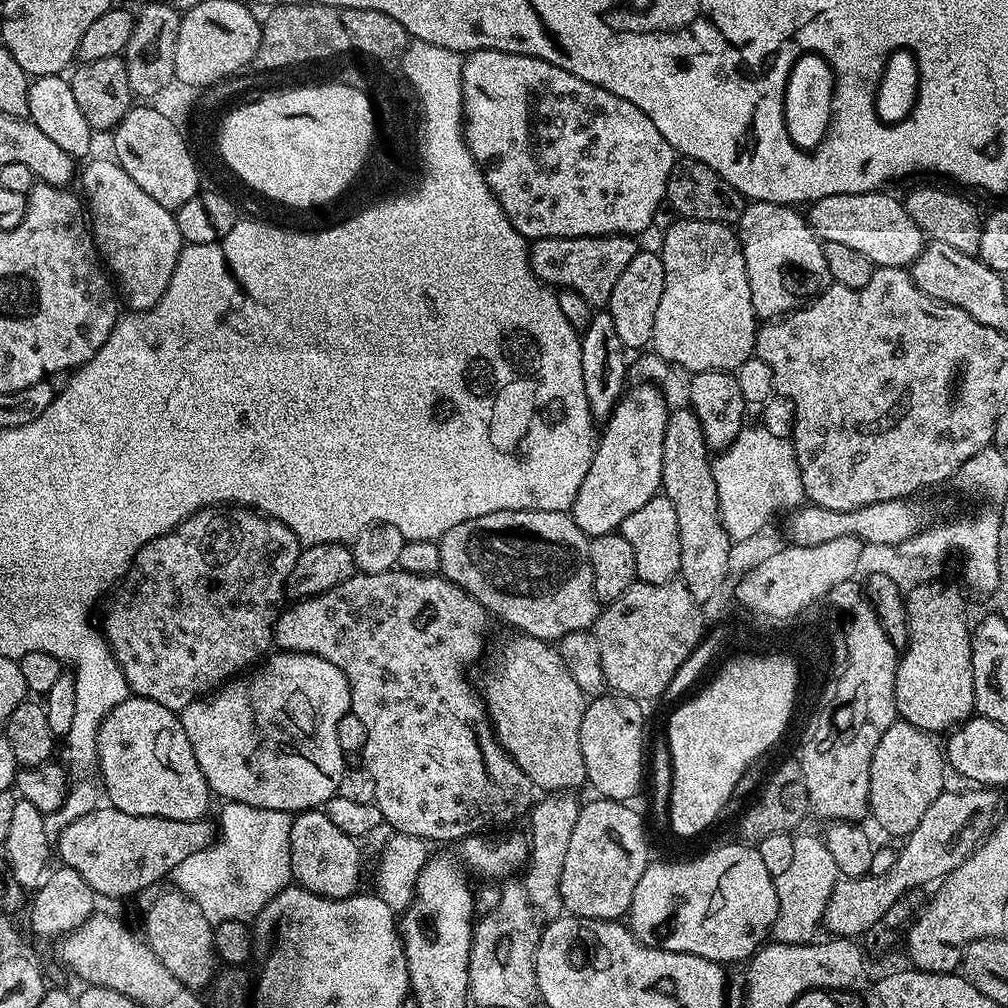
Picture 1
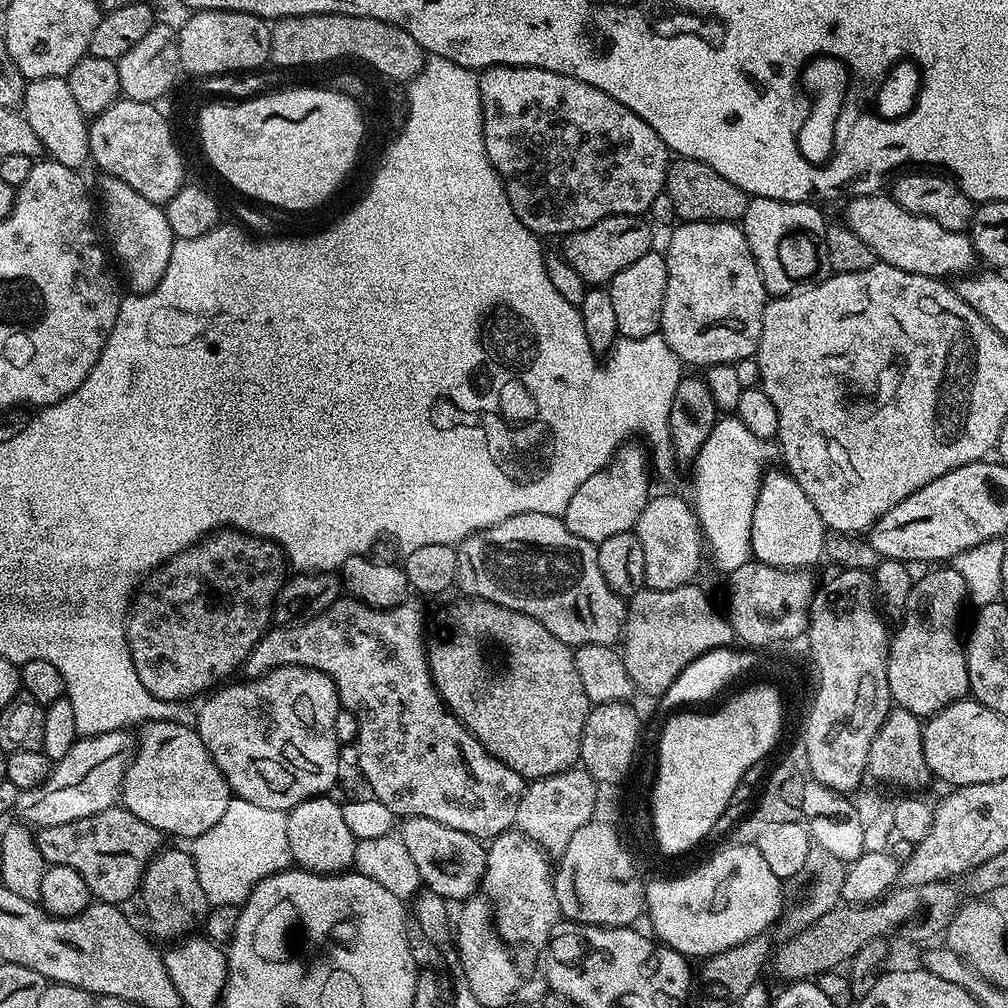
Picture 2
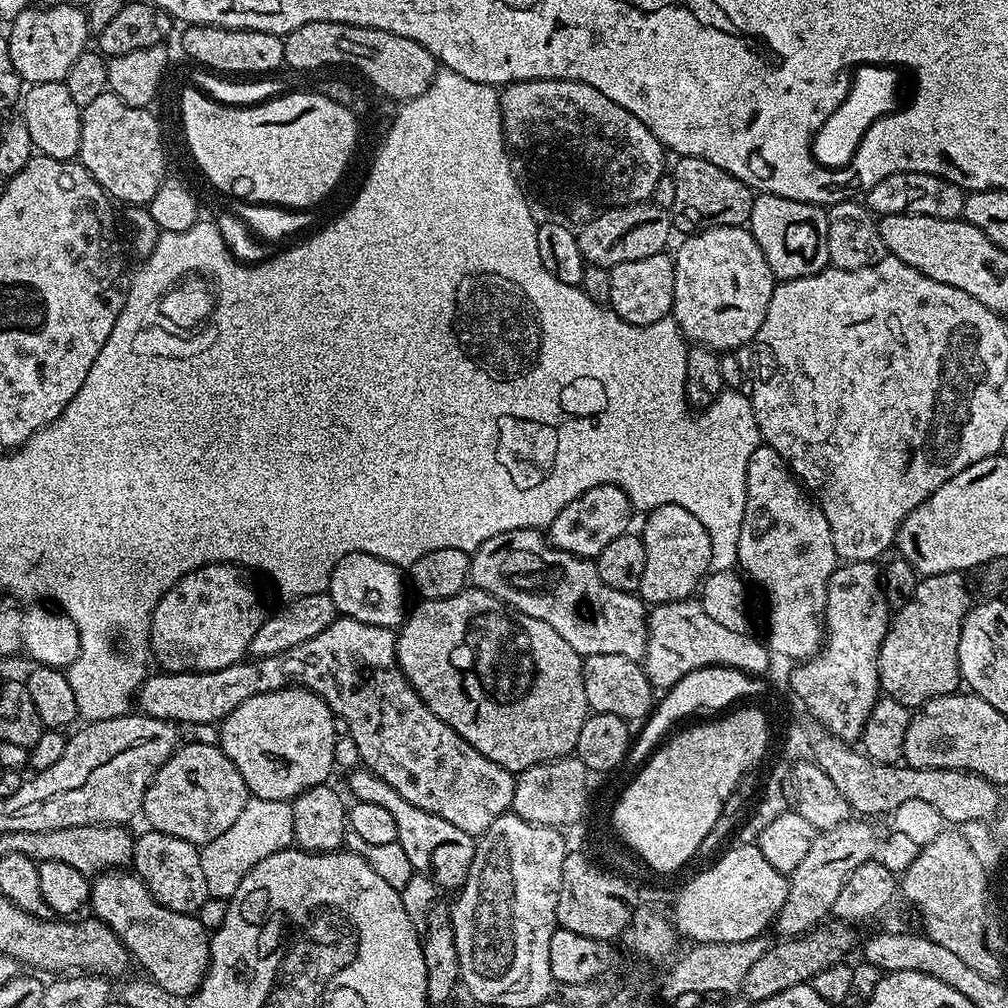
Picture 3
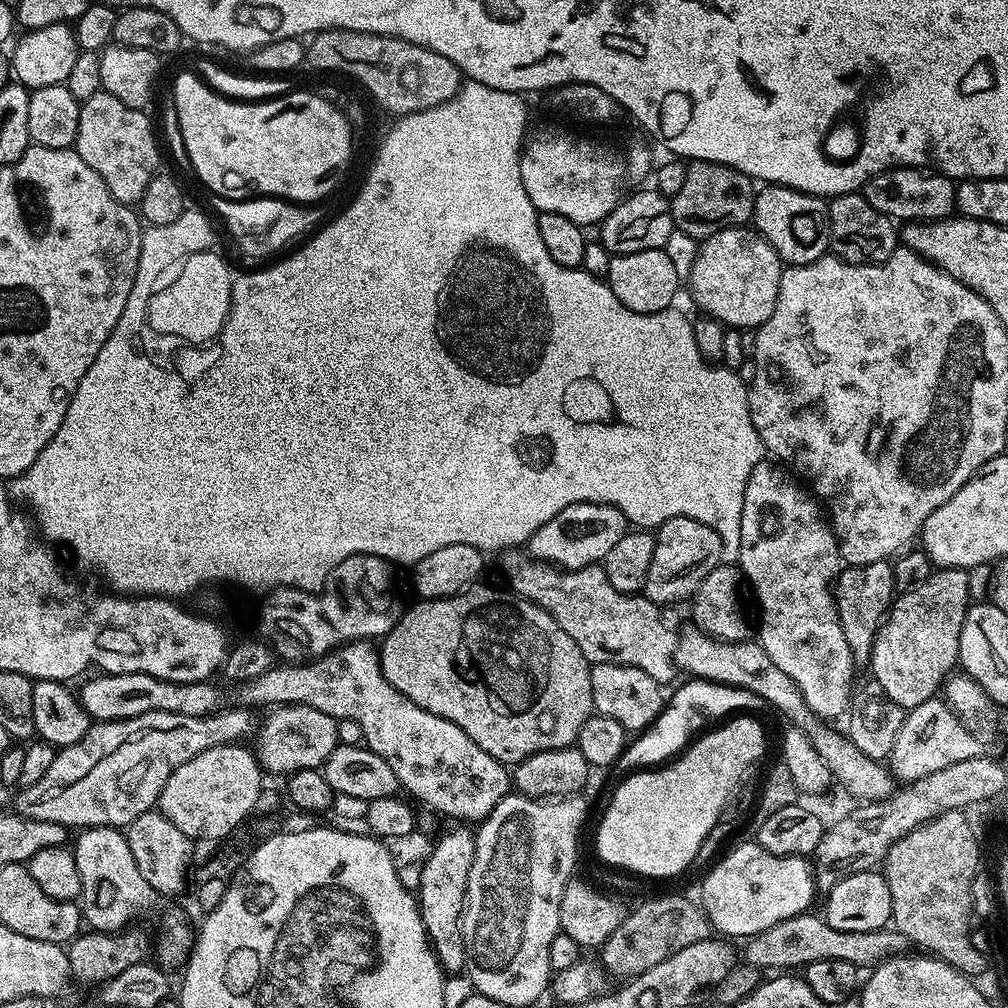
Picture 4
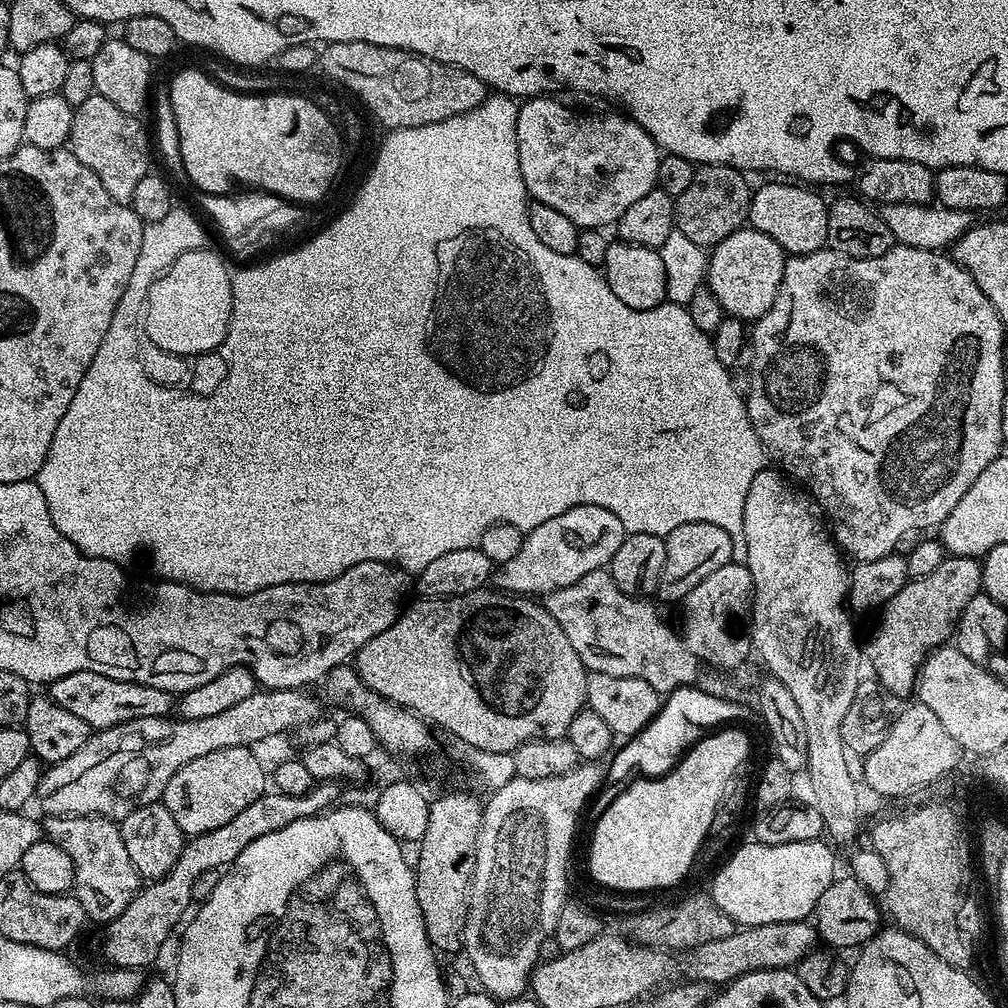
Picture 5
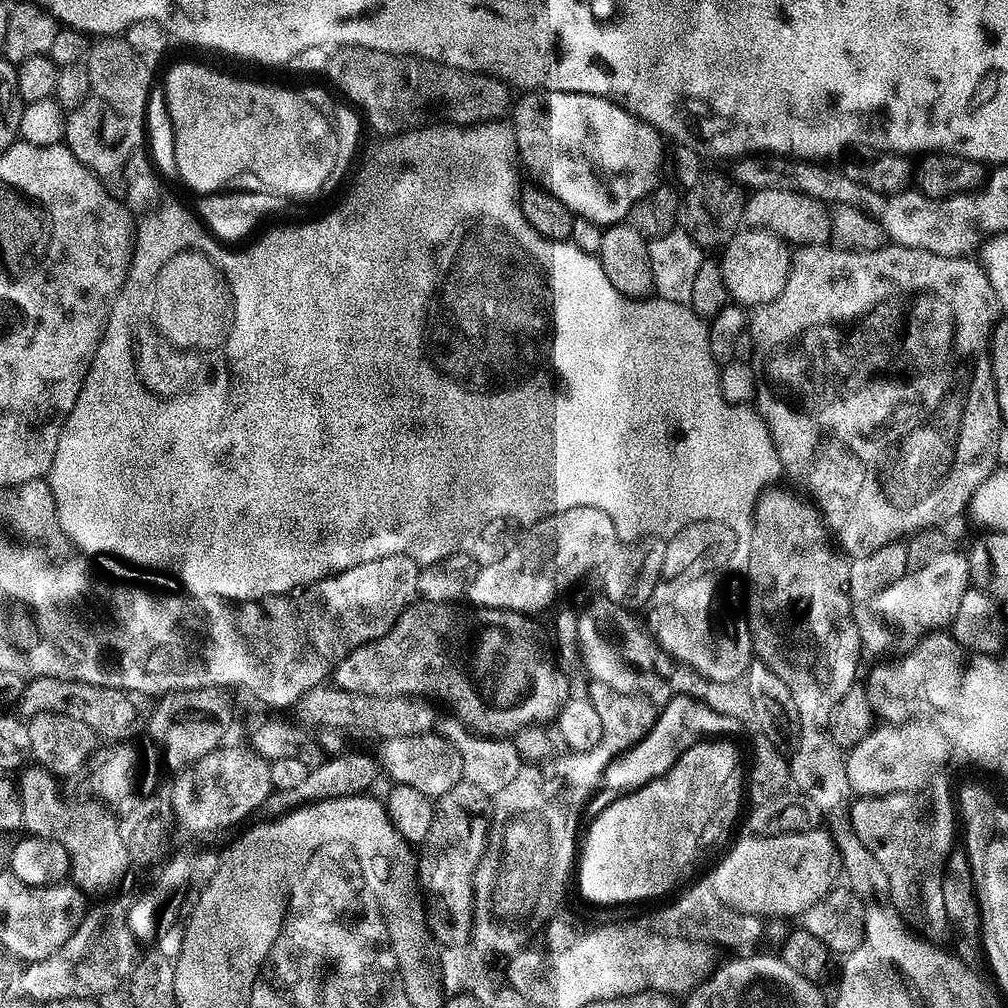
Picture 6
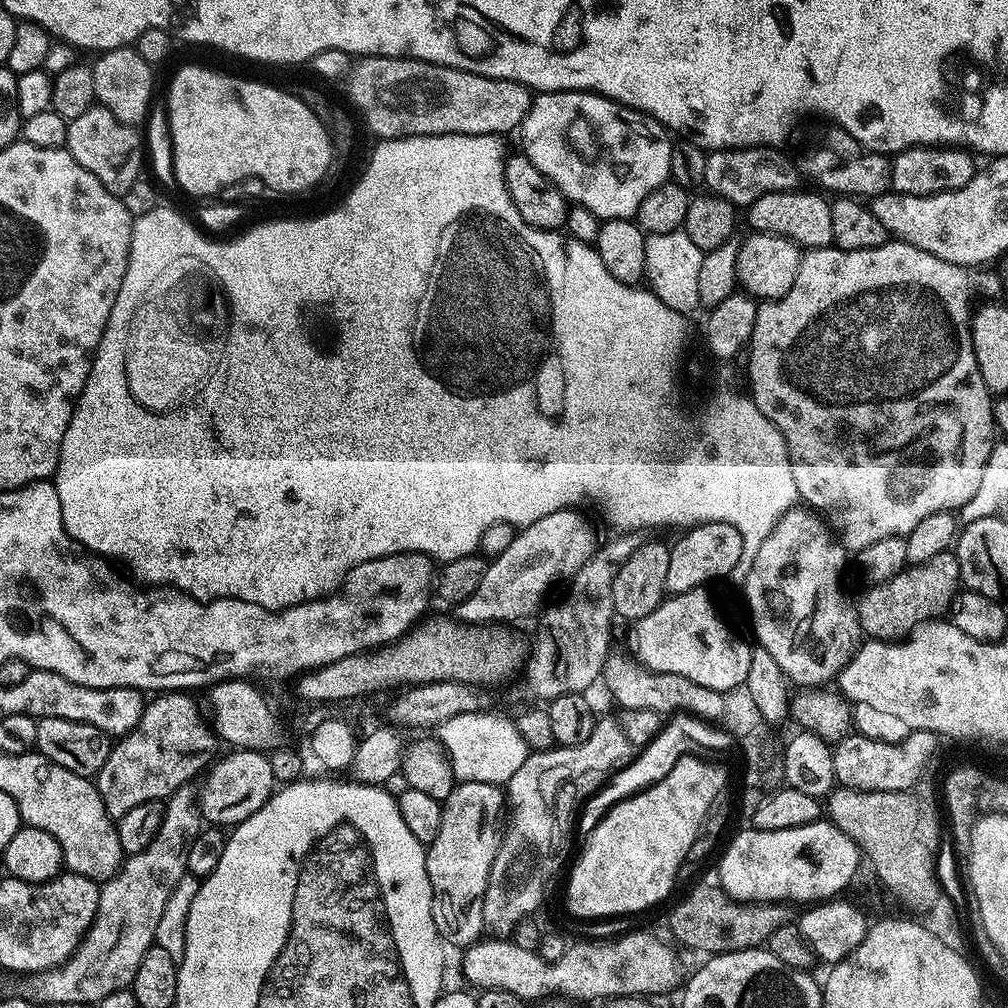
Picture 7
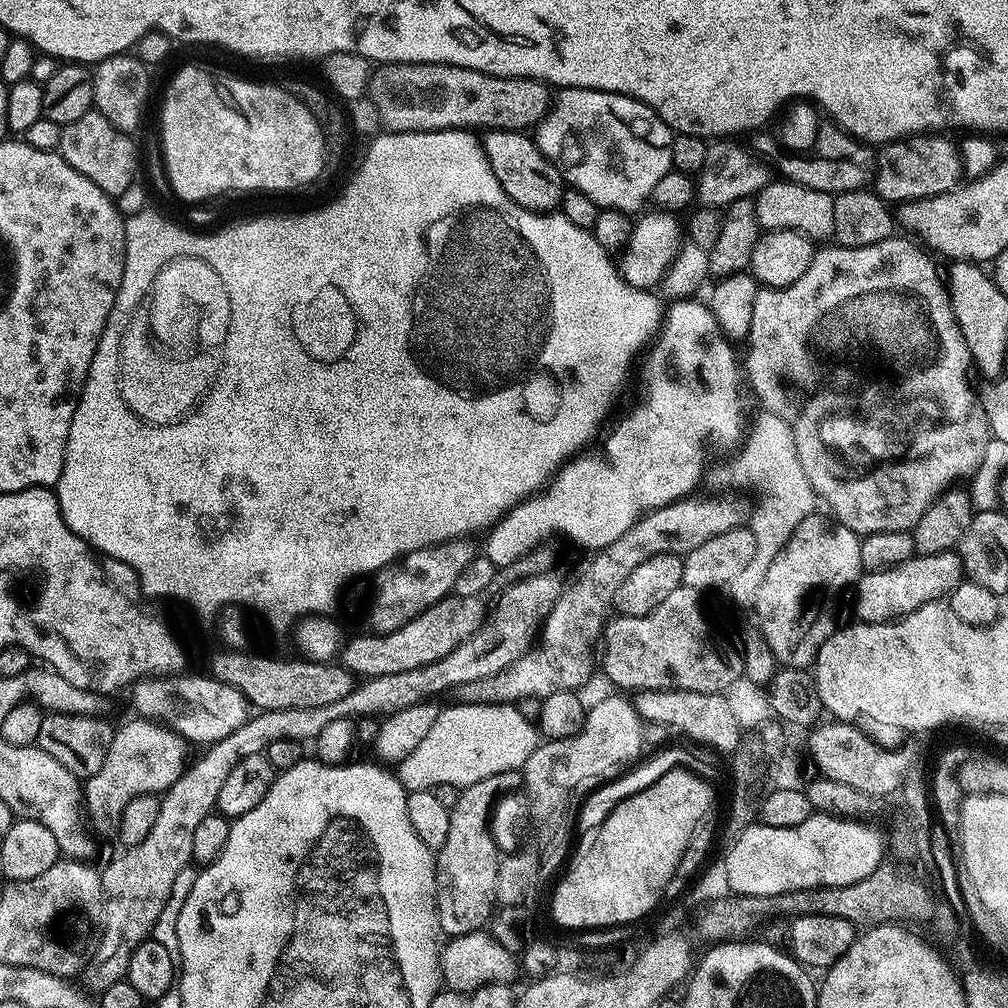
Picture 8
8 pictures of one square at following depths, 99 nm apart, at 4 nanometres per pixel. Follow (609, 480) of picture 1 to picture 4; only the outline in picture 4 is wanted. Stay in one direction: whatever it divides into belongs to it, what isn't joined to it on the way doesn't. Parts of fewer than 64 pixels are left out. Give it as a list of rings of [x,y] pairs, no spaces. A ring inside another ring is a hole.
[[[575,504],[566,506],[562,514],[554,514],[546,526],[537,530],[526,545],[526,552],[537,562],[553,565],[561,570],[585,568],[600,564],[610,554],[618,538],[629,531],[630,525],[618,509],[609,504]]]

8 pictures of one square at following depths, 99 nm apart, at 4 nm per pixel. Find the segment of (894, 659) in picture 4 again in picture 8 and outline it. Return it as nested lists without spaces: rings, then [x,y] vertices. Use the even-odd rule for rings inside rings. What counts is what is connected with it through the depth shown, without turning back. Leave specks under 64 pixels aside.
[[[955,551],[929,556],[917,554],[893,568],[864,572],[854,585],[856,612],[860,615],[857,617],[865,624],[886,624],[890,620],[901,620],[906,614],[926,606],[926,602],[951,596],[964,579],[964,567]]]

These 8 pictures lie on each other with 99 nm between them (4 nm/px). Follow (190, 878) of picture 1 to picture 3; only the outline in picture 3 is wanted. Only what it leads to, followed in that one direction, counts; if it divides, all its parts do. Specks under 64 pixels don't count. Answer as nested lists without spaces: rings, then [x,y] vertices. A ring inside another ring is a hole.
[[[251,797],[241,814],[238,814],[234,825],[201,847],[202,872],[206,876],[209,897],[231,899],[249,870],[270,854],[291,847],[294,841],[291,803]]]

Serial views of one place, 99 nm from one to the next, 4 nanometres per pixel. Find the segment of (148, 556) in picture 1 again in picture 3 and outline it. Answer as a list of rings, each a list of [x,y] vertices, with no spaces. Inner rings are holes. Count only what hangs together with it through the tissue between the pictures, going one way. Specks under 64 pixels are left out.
[[[207,564],[187,572],[154,606],[150,617],[150,652],[166,672],[213,672],[239,664],[249,655],[248,647],[266,619],[260,596],[252,592],[245,573],[234,564]]]

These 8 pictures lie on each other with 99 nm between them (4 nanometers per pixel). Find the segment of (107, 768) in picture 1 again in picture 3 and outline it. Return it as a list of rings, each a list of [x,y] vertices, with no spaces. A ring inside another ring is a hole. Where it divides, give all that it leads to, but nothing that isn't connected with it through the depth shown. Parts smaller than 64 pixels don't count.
[[[195,742],[186,744],[177,747],[172,757],[158,770],[144,795],[142,816],[143,819],[148,819],[147,827],[153,832],[174,834],[174,838],[182,838],[191,844],[203,846],[234,825],[238,814],[241,814],[250,799],[250,793],[242,774],[238,772],[238,766],[234,766],[234,762],[217,745]]]

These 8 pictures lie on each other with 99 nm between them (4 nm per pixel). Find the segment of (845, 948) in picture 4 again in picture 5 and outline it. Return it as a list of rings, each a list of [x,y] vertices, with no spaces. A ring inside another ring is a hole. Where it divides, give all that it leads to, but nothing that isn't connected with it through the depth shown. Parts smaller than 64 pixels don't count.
[[[808,920],[794,922],[774,922],[753,928],[741,927],[726,938],[706,942],[691,949],[688,956],[688,980],[701,980],[707,984],[723,986],[729,980],[737,980],[748,972],[774,970],[775,968],[791,969],[802,958],[814,951],[818,944],[818,933]]]

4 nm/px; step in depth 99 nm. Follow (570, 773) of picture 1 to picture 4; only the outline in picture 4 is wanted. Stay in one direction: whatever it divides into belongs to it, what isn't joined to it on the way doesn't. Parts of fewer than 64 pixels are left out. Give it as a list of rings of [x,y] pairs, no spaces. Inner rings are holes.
[[[473,586],[458,593],[456,596],[442,597],[440,599],[417,599],[413,608],[405,607],[400,614],[400,620],[379,641],[380,669],[390,682],[403,696],[410,698],[418,706],[422,706],[430,714],[438,714],[438,718],[446,718],[446,722],[454,722],[469,736],[469,738],[486,754],[499,760],[505,766],[521,764],[526,758],[530,758],[539,752],[546,750],[558,750],[559,748],[571,748],[578,738],[578,730],[582,730],[582,722],[594,714],[591,696],[591,670],[593,665],[578,650],[578,642],[554,622],[554,618],[546,610],[542,610],[537,604],[531,604],[511,590],[500,588],[480,588]]]

